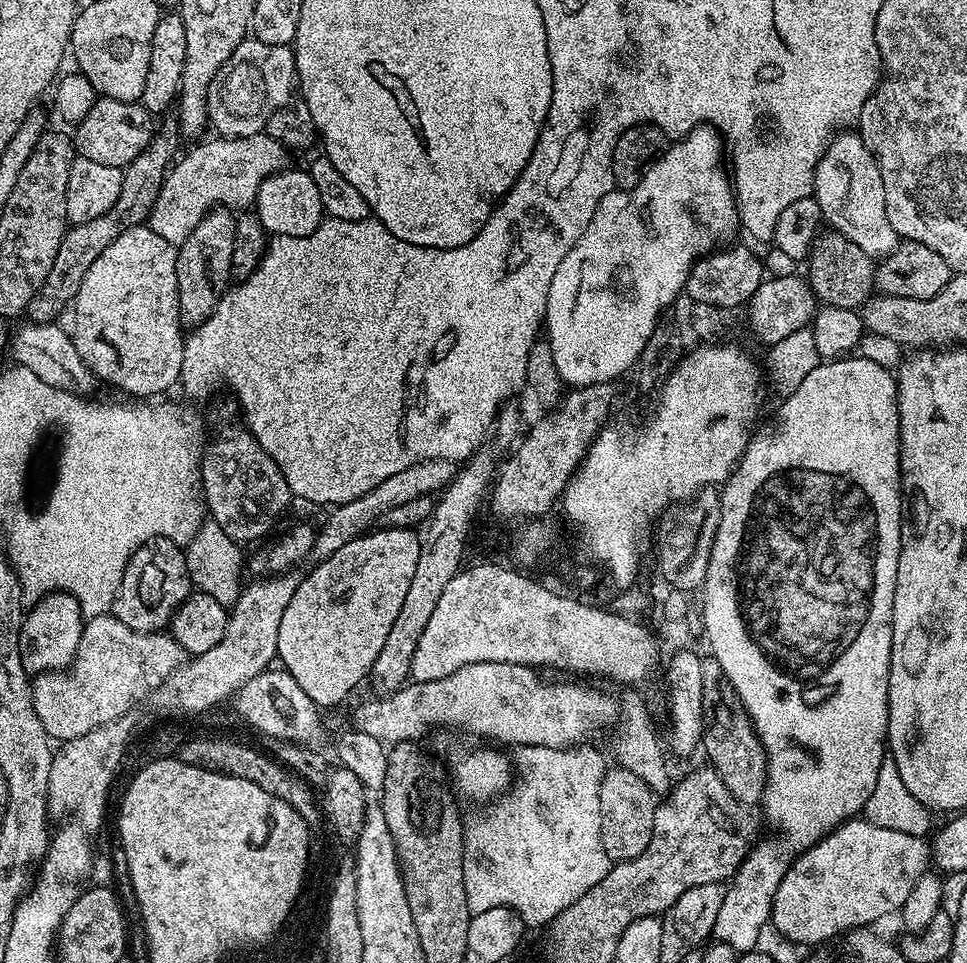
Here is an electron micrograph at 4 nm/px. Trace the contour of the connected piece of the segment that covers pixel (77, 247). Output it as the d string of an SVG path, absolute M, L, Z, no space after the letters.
M160 129L153 135L152 141L147 144L142 153L134 158L134 162L123 169L121 193L118 199L105 214L98 218L92 218L89 222L71 225L63 236L62 245L58 248L54 263L43 283L29 302L26 309L27 319L35 324L55 323L58 317L68 305L75 301L78 288L86 270L90 268L95 258L102 254L102 250L114 242L123 230L143 225L152 210L157 194L160 193L161 182L164 180L166 171L177 155L176 146L180 134L177 129Z

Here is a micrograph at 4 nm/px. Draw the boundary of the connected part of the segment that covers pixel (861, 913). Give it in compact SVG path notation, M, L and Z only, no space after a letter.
M866 818L847 820L793 860L778 886L778 894L774 894L771 927L796 944L824 944L854 928L868 928L891 912L899 913L906 898L910 898L910 890L929 871L933 860L932 845L923 836L886 830L886 826L872 824Z

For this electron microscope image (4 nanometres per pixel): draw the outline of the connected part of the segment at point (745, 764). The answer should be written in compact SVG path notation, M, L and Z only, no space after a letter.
M711 654L702 659L702 714L702 752L708 755L707 763L716 771L718 778L722 778L726 790L730 790L738 803L745 806L759 805L760 799L764 797L768 759L754 730L752 719L746 714L738 694L724 676L722 666L718 666L718 658Z

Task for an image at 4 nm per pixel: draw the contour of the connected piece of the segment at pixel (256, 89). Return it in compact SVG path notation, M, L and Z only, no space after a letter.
M255 38L244 39L215 75L214 82L207 91L207 114L211 129L215 129L215 133L224 138L248 137L263 131L271 114L285 107L290 100L288 95L291 92L293 95L295 66L296 54L289 45L274 46Z

